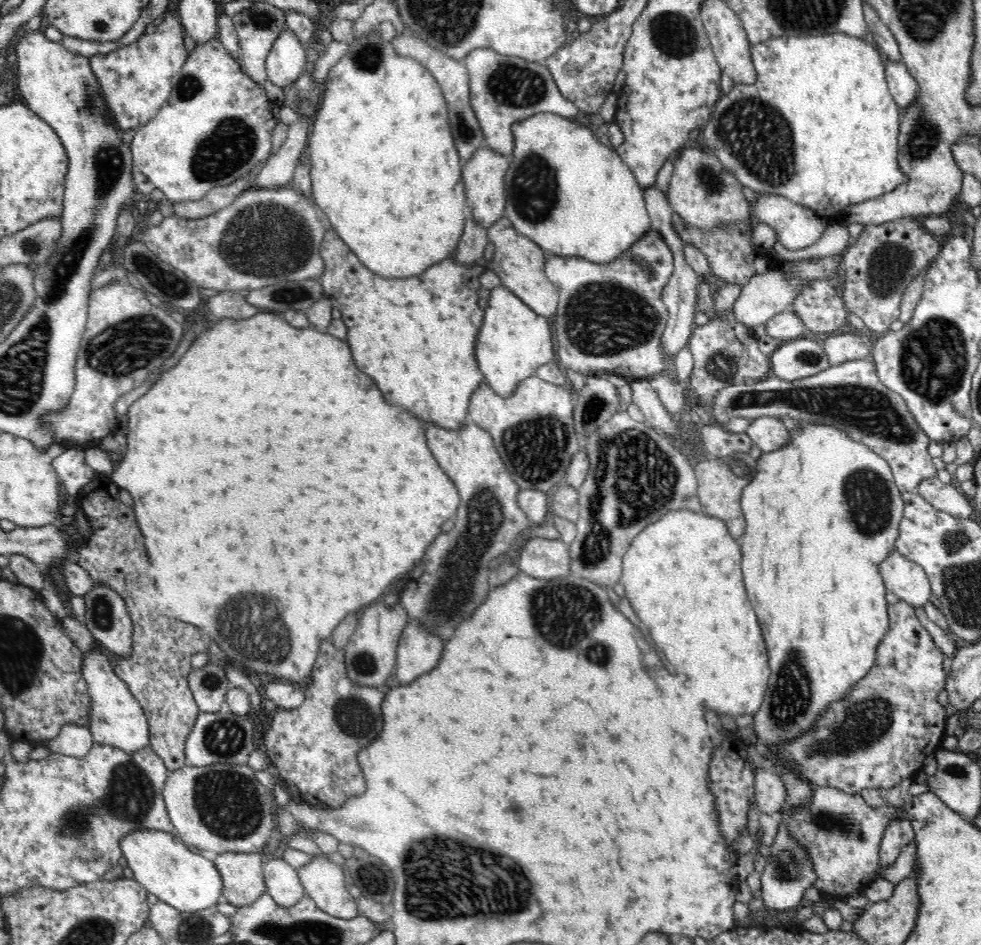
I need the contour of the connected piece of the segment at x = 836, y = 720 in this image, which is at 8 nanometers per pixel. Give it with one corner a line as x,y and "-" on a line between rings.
902,600
898,601
894,605
888,604
888,632
884,634
884,639
880,640
878,648
876,648
876,662
874,662
871,672
860,678
850,690
848,694
842,698
842,700
836,700
832,704
828,704
826,712
824,714
818,714
816,722
814,722
814,728
804,732
802,736
798,738
792,738
788,742
784,742
786,746
780,748
780,758
784,760
784,766
782,767
792,767
796,769
796,773
810,781
812,784
817,786
832,786
834,788
839,788
848,794
860,794
860,790
878,790
878,788
894,788
896,784
900,784
902,780
915,778
916,772
923,768
924,758
928,755
934,755
938,750
938,746
941,746
941,740
945,736
944,727
946,726
946,721
948,714
946,714
946,708
944,704
940,702
938,696
940,692
944,691
944,678
946,677
946,672
944,672
944,655
934,641
932,640
931,635
926,630
926,628
921,624
918,617
916,617
915,608
910,606
907,602

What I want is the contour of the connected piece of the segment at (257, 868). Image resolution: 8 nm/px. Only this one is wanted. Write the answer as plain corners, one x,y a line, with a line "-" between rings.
222,852
214,865
223,881
223,901
235,907
252,905
267,893
262,855
253,852

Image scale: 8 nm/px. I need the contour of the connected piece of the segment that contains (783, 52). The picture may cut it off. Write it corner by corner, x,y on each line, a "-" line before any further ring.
830,32
822,36
778,36
760,44
752,44
750,55
757,74
754,84
734,83
732,89
716,101
708,122
700,130
703,149
714,153
722,166
742,185
748,186
758,195
782,196
812,210
826,220
828,225
838,225
838,218
844,216
846,206
883,196
894,191
896,186
908,182
908,175
902,172
898,164
898,128
902,111
889,91
884,62
881,61
880,53
873,43
839,32

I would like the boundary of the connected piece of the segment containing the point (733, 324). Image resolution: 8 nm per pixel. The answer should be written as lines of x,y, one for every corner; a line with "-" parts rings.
728,309
725,318
696,326
687,346
693,354
693,373
686,387
701,405
710,405
720,388
726,388
728,384
744,384
746,378
766,380
770,375
770,357
760,351
752,328
736,321
734,309

